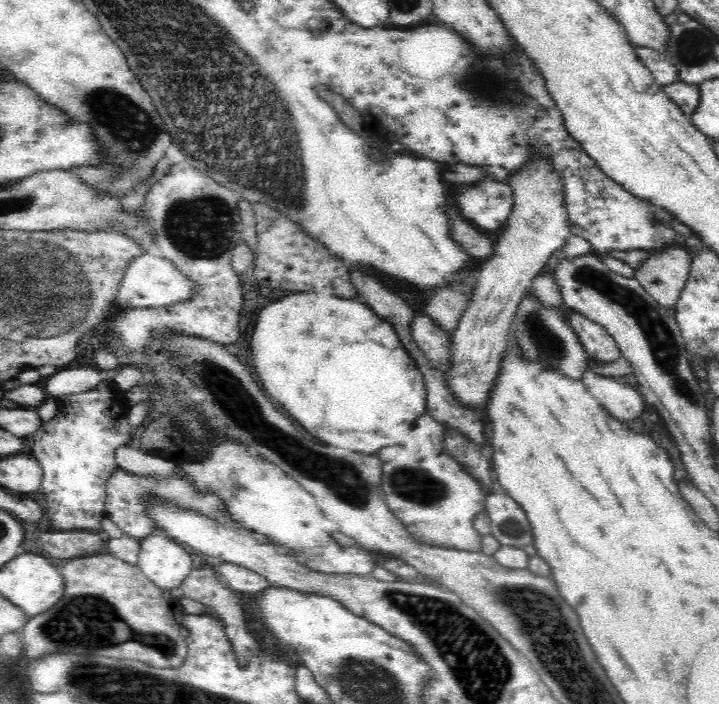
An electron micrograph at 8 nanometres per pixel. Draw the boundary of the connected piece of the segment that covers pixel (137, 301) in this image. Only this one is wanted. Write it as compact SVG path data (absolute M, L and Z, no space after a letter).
M144 253L133 257L128 268L124 270L114 303L118 308L129 310L156 308L188 300L196 292L197 287L193 286L193 283L189 282L184 275L181 275L167 258L158 254Z

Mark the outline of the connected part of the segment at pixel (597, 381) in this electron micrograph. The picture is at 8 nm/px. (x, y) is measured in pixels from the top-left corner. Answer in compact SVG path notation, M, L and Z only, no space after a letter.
M589 368L582 374L582 382L600 406L616 420L627 423L646 410L644 397L638 389L594 374Z

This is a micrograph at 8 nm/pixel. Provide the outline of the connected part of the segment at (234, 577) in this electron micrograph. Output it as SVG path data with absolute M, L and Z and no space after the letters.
M226 562L220 564L220 575L224 576L227 586L232 590L238 590L242 594L258 594L264 592L268 586L271 586L270 581L261 574L244 568L239 564Z

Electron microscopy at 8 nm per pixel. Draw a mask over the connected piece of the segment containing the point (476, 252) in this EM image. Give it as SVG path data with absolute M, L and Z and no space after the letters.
M450 216L450 237L475 260L482 262L492 254L492 242L478 234L462 216Z

